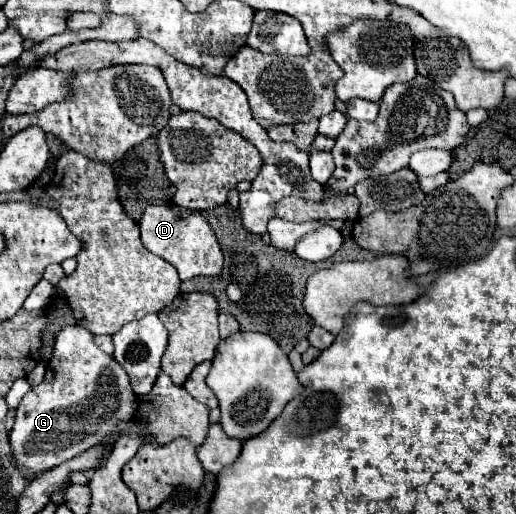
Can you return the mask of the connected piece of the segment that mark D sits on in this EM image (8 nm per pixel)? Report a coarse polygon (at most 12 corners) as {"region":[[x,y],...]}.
{"region":[[181,206],[139,220],[149,252],[181,280],[217,276],[223,252],[209,222]]}

